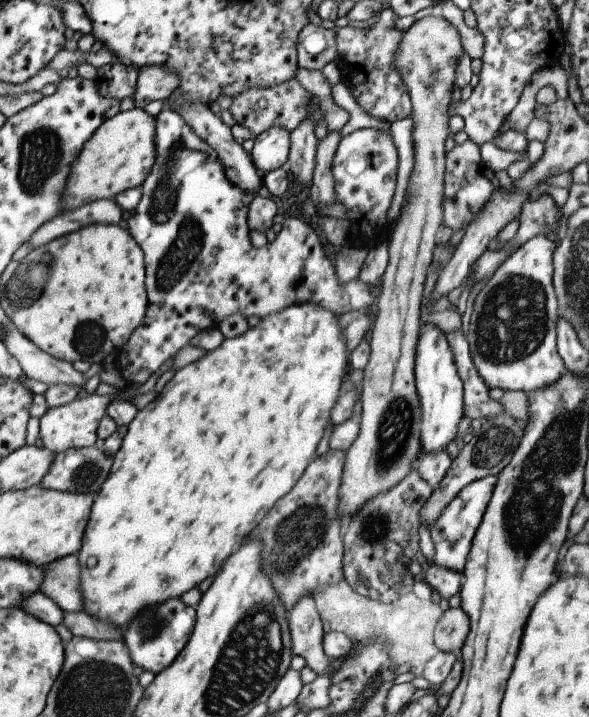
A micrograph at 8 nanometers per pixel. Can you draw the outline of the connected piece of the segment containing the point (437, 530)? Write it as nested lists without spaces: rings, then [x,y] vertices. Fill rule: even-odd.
[[[485,476],[469,482],[465,488],[456,491],[457,497],[451,497],[451,502],[441,510],[439,518],[433,522],[430,527],[431,542],[433,544],[433,556],[428,562],[433,566],[441,566],[447,570],[453,570],[457,574],[462,574],[467,554],[470,550],[471,540],[477,530],[477,526],[481,523],[485,508],[491,500],[491,494],[497,476]]]

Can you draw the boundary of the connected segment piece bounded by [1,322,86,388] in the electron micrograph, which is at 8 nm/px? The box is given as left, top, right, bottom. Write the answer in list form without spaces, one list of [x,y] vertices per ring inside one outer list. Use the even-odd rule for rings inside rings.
[[[11,322],[3,328],[1,342],[9,355],[18,362],[26,378],[47,385],[69,384],[83,388],[86,380],[71,363],[56,360],[36,348]]]

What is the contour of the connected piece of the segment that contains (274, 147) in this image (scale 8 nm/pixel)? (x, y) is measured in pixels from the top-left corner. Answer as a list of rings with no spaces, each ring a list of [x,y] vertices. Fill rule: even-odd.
[[[273,126],[253,139],[253,147],[248,156],[254,167],[261,169],[264,174],[285,167],[291,142],[287,130]]]

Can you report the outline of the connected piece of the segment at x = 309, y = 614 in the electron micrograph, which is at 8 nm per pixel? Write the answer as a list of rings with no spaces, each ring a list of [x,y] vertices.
[[[303,596],[289,612],[289,632],[292,655],[303,658],[315,676],[329,675],[333,662],[323,652],[323,630],[312,596]]]

